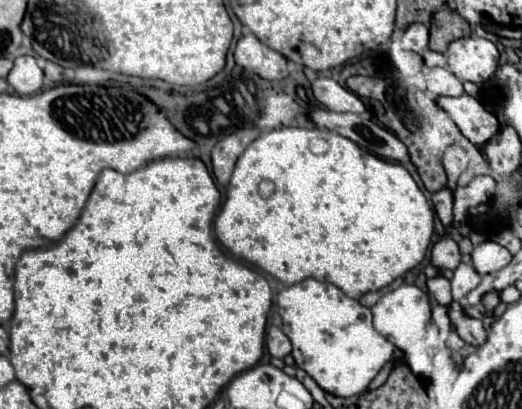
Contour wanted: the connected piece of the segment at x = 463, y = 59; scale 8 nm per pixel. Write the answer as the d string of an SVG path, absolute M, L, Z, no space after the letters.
M470 35L450 43L446 51L448 69L460 81L484 83L488 81L498 67L498 49L492 41Z

